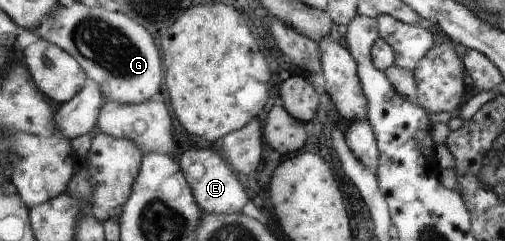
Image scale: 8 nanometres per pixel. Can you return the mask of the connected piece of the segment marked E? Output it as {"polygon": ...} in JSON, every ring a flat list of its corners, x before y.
{"polygon":[[191,149,186,150,179,156,184,177,192,188,192,194,197,206,200,206,206,214,229,214,241,212,244,204,248,202,248,196,238,182,232,168,216,154,212,149]]}

